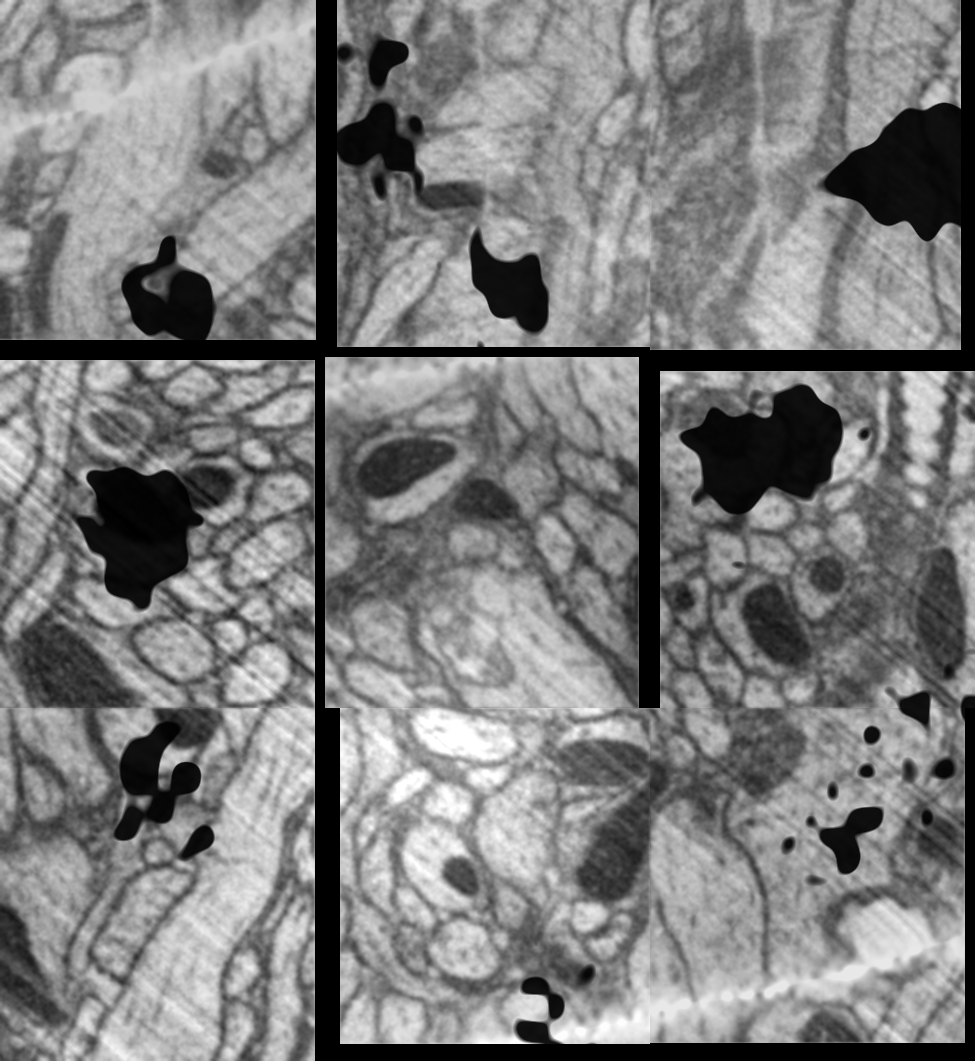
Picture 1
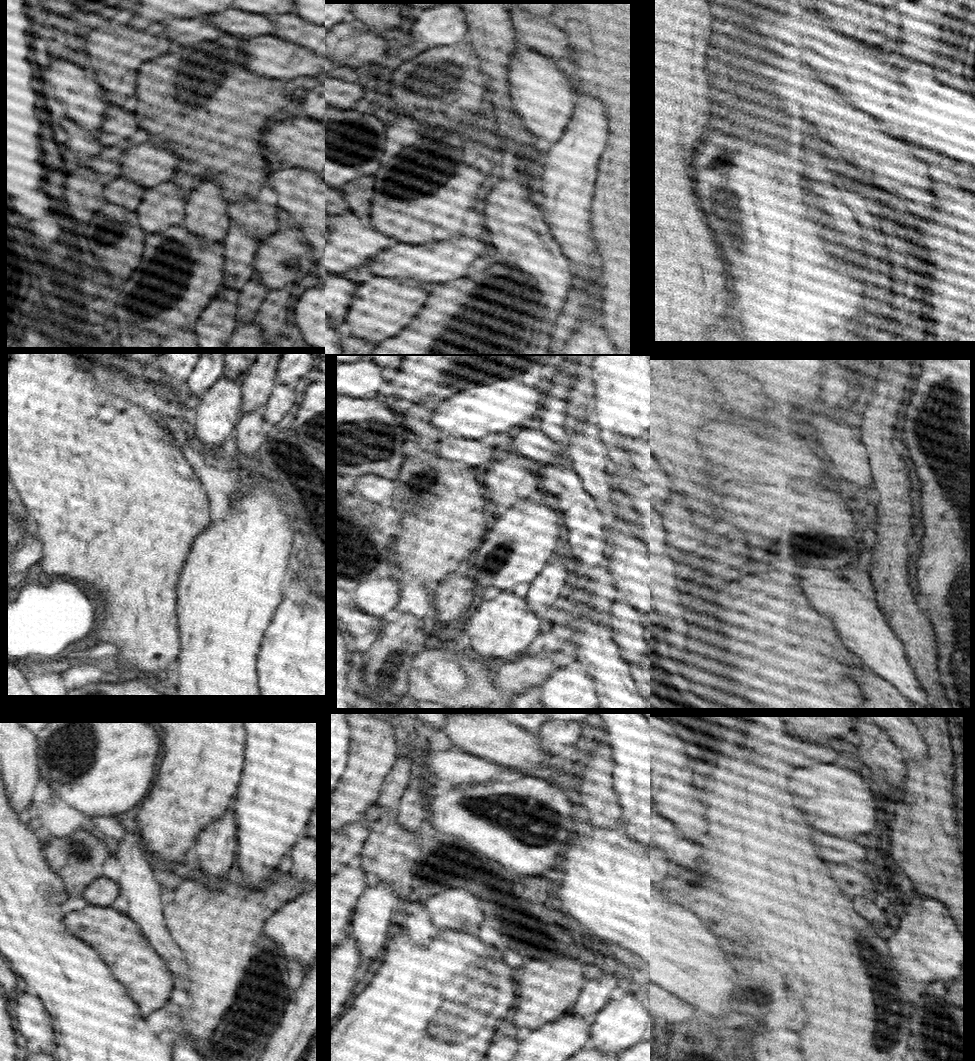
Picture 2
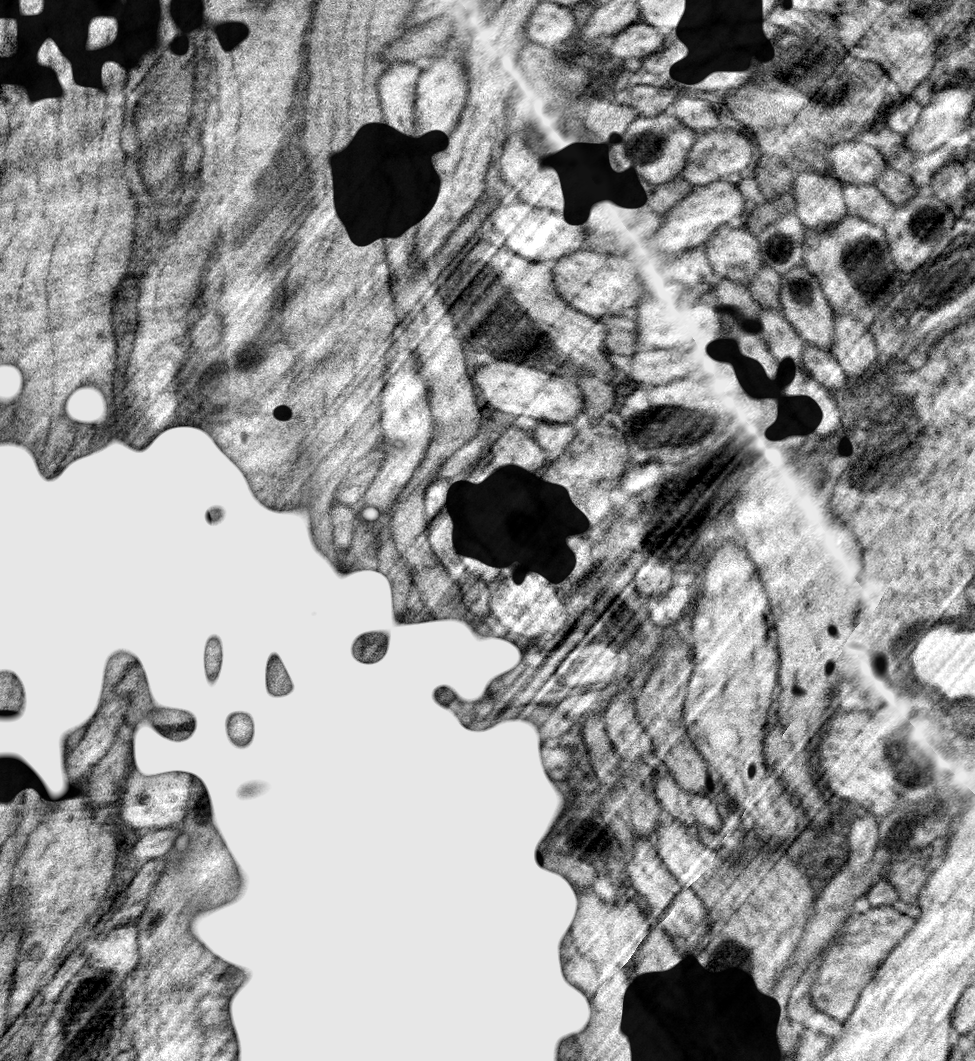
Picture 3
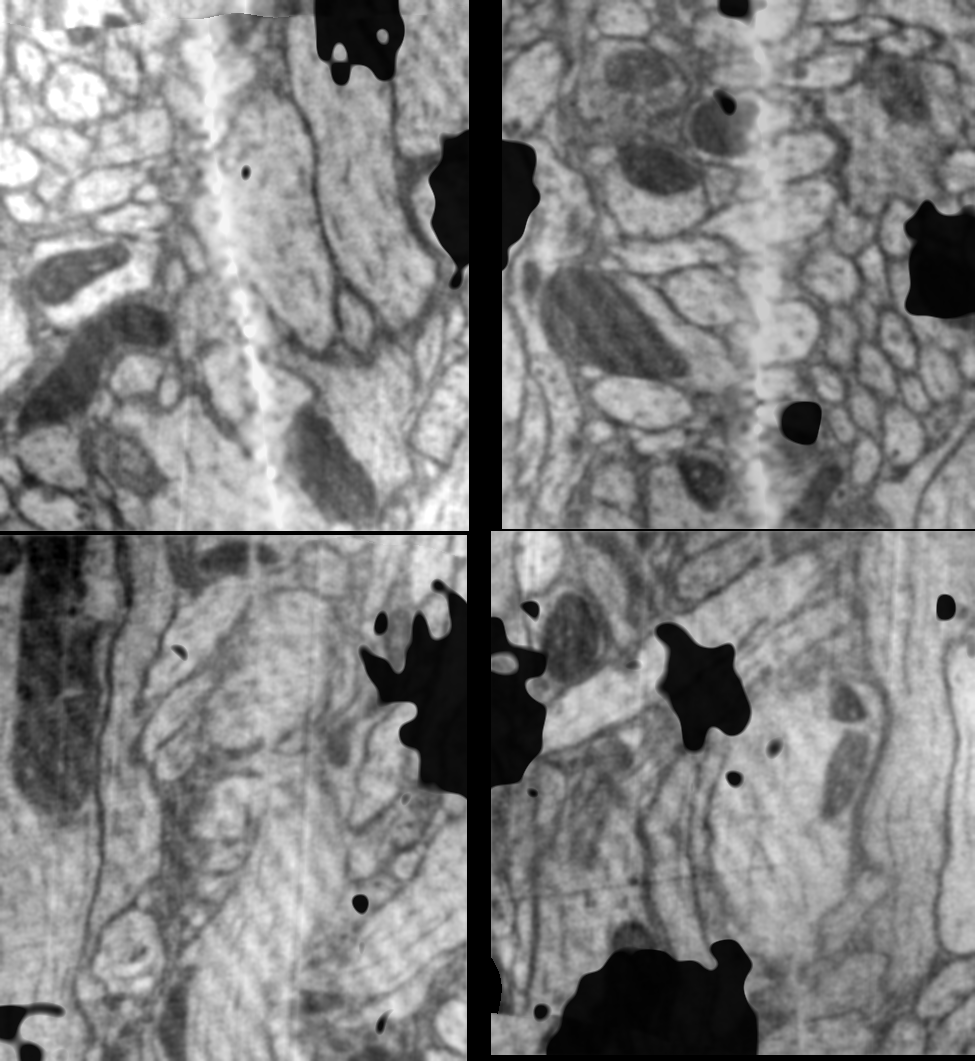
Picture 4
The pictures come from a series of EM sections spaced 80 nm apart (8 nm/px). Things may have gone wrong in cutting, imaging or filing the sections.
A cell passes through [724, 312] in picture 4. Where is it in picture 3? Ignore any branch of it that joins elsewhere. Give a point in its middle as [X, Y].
[602, 286]

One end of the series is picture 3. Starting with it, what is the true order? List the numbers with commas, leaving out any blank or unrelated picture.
3, 1, 2, 4

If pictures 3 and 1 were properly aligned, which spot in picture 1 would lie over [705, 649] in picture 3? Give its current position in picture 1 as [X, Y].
[641, 984]

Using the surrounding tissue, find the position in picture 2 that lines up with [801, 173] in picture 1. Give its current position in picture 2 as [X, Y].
[758, 153]

